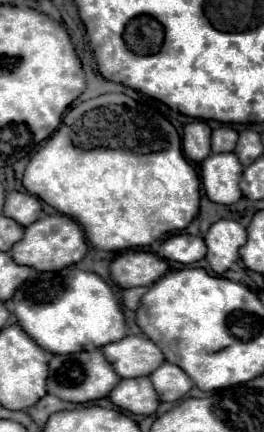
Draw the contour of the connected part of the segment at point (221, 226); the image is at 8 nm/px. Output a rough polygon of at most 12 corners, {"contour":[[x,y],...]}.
{"contour":[[218,220],[204,236],[206,260],[224,274],[246,242],[246,228]]}

